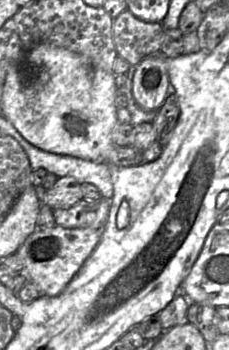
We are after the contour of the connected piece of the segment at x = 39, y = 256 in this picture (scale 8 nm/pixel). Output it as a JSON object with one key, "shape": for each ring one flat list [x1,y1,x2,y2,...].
{"shape":[[38,228,21,245,18,253,24,261,28,279,39,286,47,296,59,295,78,274,101,238,100,232,91,228]]}

